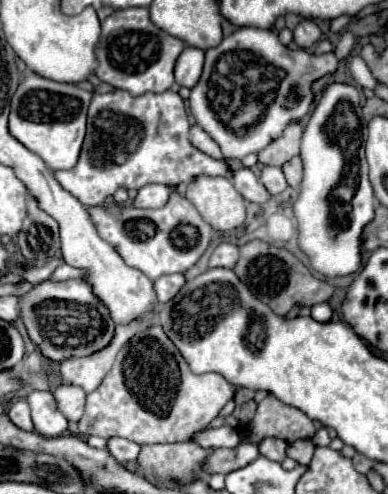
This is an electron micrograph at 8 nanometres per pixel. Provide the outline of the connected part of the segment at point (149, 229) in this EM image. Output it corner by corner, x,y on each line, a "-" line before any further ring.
178,192
162,208
136,208
128,206
88,206
90,220
94,222
100,238
110,242
128,266
142,270
150,280
162,274
176,274
190,270
210,244
212,228
202,220
198,210

